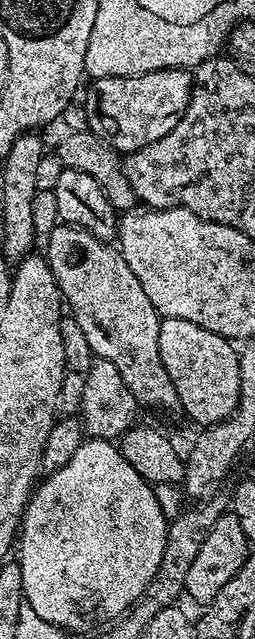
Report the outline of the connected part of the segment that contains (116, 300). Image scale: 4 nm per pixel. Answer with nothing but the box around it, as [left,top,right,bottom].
[46,222,180,409]

